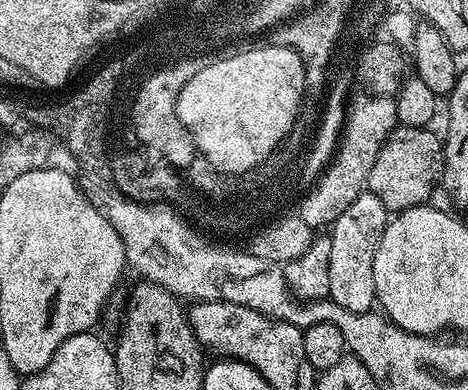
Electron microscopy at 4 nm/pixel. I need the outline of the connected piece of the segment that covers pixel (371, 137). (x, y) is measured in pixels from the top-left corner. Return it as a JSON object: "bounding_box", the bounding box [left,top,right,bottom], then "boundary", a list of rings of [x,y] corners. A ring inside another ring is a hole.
{"bounding_box":[305,95,397,231],"boundary":[[[362,95],[349,105],[349,112],[341,126],[341,136],[345,139],[345,153],[341,165],[337,165],[335,175],[325,179],[325,185],[319,193],[311,194],[311,209],[307,209],[305,223],[312,231],[335,224],[335,220],[349,208],[353,199],[357,199],[367,189],[369,171],[373,171],[373,162],[377,160],[377,151],[387,141],[387,136],[397,127],[397,107],[390,97]]]}

